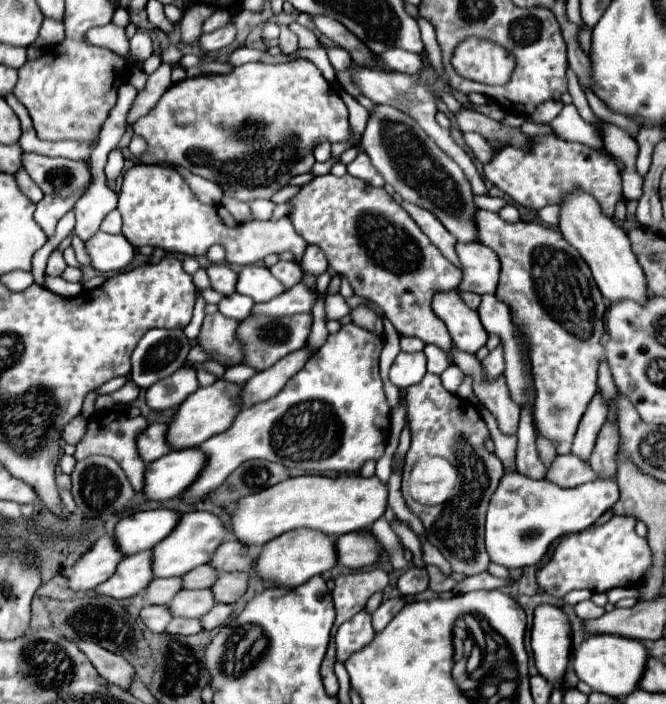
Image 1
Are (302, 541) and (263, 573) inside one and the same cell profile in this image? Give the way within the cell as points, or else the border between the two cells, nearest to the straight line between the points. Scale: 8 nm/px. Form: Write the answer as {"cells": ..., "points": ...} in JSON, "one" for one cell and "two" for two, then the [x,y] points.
{"cells":"one","points":[[284,559]]}

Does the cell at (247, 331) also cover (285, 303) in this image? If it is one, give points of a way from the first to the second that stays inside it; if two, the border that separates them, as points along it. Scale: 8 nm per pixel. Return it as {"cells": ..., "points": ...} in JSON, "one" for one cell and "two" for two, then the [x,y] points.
{"cells":"two","points":[[252,313],[260,313],[277,317],[311,313]]}

